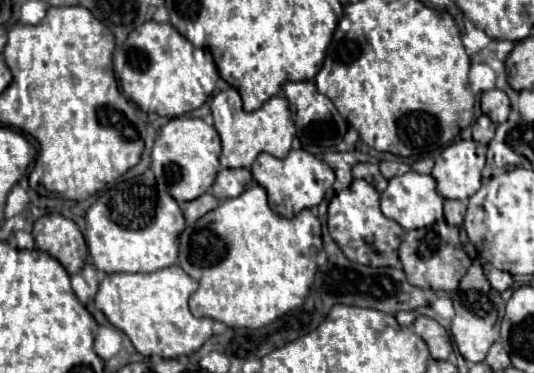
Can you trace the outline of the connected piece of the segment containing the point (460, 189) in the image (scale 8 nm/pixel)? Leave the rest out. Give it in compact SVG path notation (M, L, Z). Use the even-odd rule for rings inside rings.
M473 140L465 142L453 142L449 148L445 148L441 152L439 158L435 158L435 166L431 176L437 180L437 190L443 198L455 198L455 200L469 200L471 194L475 194L475 190L479 190L481 186L481 170L485 166L485 146L477 144Z

